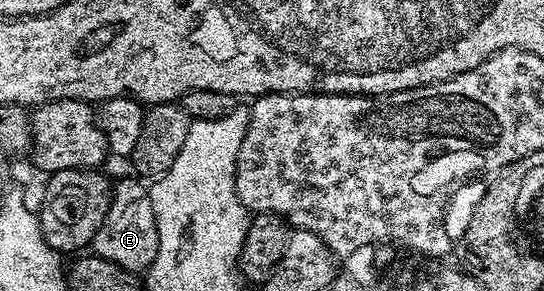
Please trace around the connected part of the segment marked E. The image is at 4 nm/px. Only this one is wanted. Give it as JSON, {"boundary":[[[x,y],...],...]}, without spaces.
{"boundary":[[[121,184],[115,188],[116,199],[112,201],[109,209],[109,218],[99,226],[99,230],[94,234],[91,241],[91,248],[96,255],[101,256],[107,262],[115,262],[115,266],[125,268],[134,274],[144,273],[153,264],[153,259],[157,253],[157,247],[161,239],[157,233],[157,219],[153,203],[149,201],[146,189],[140,188],[137,184]]]}

